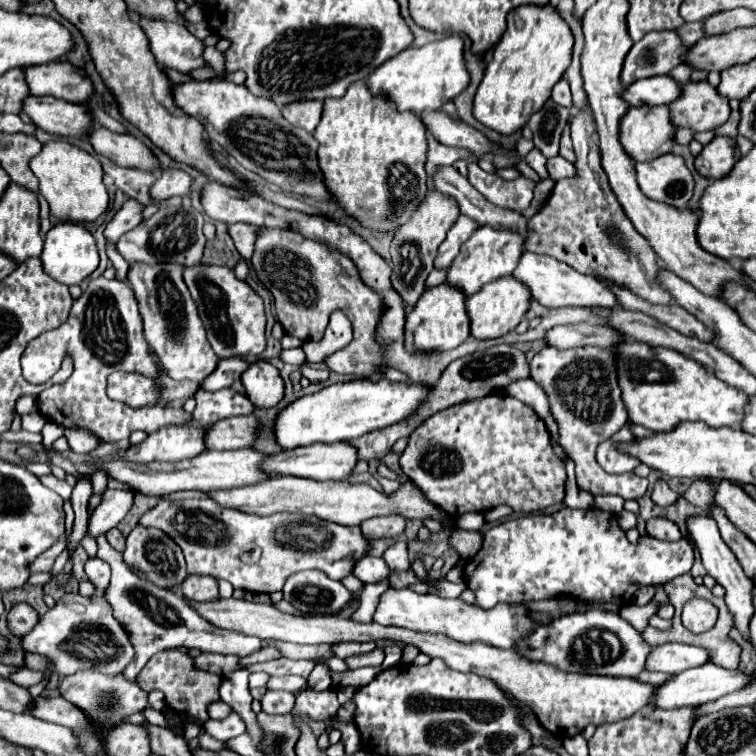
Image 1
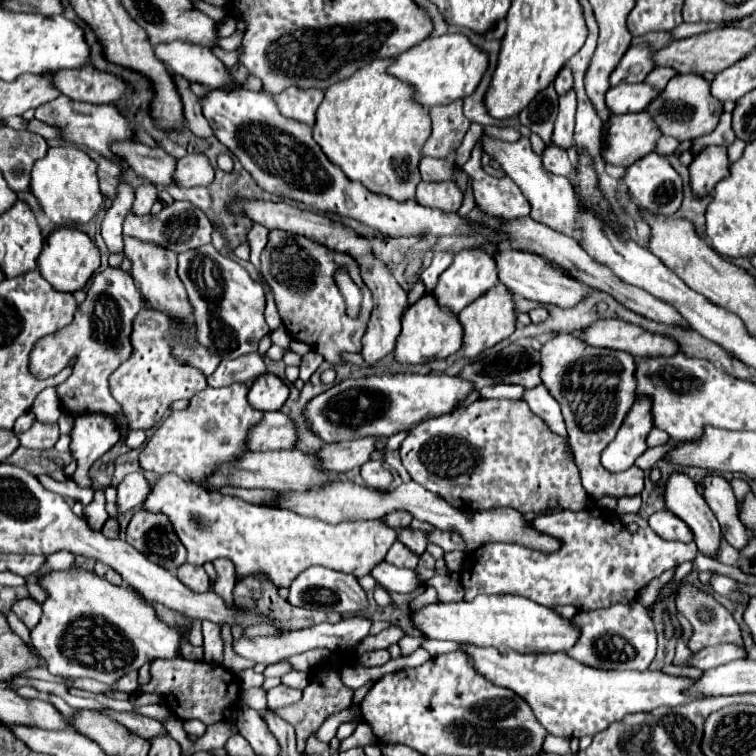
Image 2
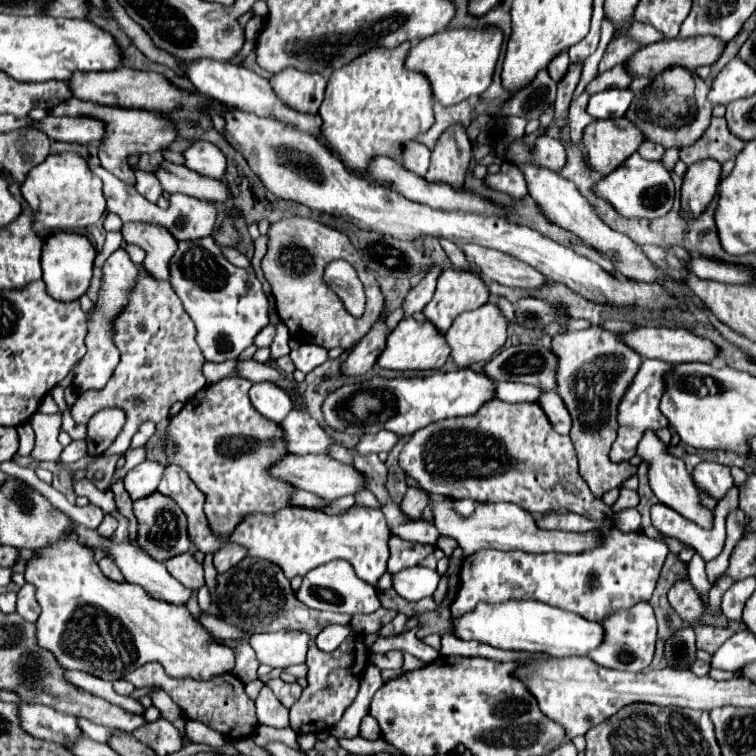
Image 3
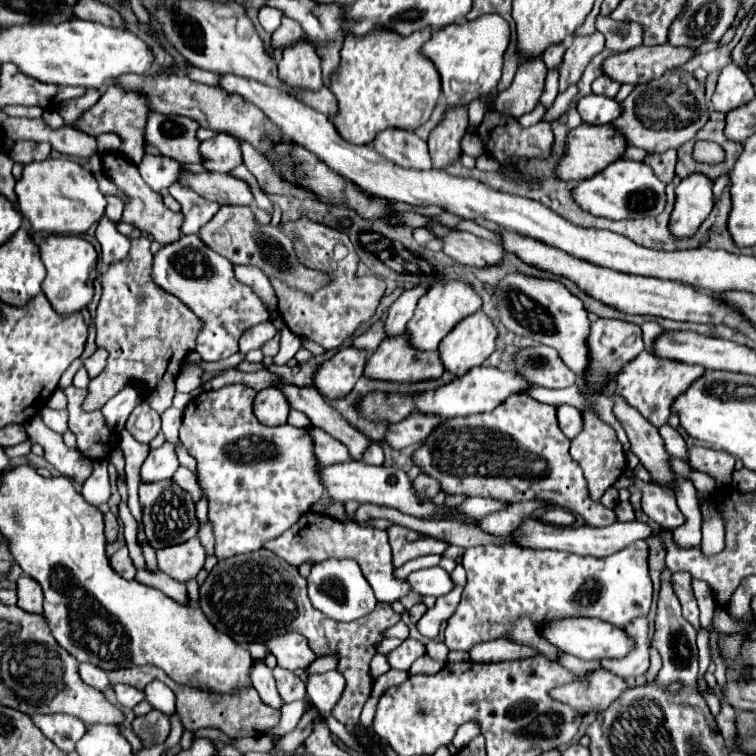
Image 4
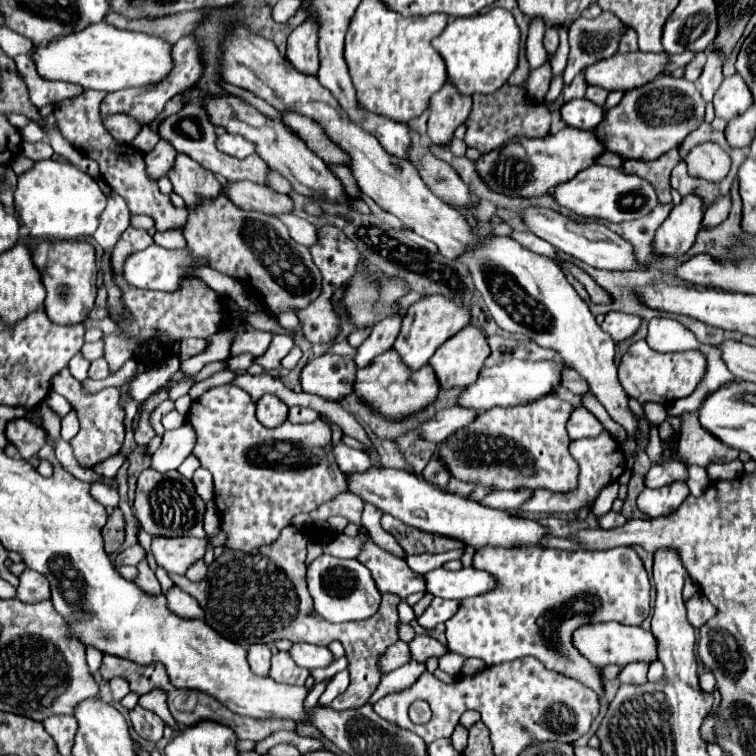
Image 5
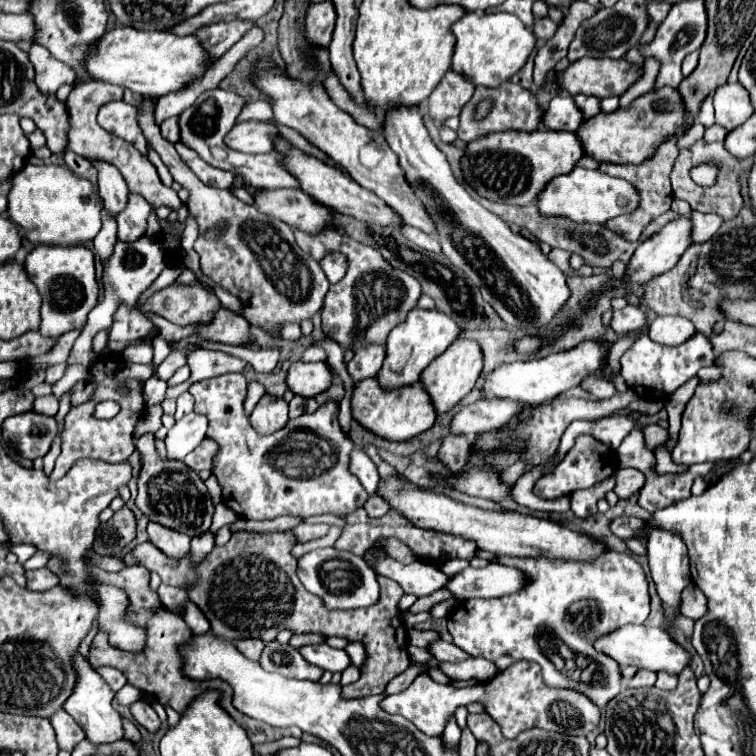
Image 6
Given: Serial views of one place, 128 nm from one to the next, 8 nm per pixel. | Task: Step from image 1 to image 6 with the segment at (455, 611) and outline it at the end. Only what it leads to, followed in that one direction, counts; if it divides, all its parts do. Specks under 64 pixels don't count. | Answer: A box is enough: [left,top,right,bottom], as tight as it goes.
[594,626,690,674]

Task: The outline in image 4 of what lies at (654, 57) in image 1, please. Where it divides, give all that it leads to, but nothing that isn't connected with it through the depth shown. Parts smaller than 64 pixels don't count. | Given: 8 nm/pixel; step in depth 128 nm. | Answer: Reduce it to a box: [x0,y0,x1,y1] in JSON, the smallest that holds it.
[542,74,620,122]

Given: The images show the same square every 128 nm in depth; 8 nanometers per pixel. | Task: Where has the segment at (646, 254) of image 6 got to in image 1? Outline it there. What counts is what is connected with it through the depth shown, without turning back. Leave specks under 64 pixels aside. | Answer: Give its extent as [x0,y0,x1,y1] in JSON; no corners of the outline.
[696,136,738,178]

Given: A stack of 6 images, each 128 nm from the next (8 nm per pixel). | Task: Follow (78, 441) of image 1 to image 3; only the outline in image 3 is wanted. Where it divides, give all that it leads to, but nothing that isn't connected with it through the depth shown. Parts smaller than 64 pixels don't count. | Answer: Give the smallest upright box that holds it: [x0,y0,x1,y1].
[86,408,124,456]

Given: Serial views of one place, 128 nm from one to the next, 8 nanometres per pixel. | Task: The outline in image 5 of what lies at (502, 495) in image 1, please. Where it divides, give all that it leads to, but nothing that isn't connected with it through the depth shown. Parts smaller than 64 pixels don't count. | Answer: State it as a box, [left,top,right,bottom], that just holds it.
[436,394,626,530]

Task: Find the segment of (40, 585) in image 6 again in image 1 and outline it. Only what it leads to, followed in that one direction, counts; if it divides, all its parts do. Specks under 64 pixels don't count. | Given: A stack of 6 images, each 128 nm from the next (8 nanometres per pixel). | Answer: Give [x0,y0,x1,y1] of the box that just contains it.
[6,602,38,638]

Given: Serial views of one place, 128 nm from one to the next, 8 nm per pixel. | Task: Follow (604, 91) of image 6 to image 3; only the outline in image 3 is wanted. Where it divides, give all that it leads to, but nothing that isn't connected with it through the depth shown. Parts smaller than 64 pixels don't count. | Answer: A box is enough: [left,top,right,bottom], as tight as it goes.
[626,36,726,78]

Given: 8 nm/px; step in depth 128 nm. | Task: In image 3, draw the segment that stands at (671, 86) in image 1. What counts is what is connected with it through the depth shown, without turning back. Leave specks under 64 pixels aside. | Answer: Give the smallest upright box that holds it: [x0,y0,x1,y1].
[588,88,634,118]

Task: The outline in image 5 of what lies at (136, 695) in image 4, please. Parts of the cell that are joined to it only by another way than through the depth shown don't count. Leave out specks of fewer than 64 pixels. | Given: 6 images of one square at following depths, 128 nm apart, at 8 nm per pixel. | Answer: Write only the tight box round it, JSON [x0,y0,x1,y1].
[110,678,128,702]

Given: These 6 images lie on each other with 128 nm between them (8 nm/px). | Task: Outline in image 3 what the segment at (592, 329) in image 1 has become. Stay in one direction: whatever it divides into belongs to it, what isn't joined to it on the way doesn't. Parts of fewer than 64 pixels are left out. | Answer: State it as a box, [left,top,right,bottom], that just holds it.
[618,326,718,364]

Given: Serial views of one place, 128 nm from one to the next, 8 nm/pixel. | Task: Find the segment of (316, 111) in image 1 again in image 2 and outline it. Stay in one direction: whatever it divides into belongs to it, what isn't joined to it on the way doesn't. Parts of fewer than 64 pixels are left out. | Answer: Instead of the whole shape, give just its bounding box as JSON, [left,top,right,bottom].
[274,88,324,126]

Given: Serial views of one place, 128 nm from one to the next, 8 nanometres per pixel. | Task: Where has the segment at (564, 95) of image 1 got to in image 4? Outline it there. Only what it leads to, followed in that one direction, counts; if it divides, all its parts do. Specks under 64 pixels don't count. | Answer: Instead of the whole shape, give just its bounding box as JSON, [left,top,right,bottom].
[544,44,566,70]

